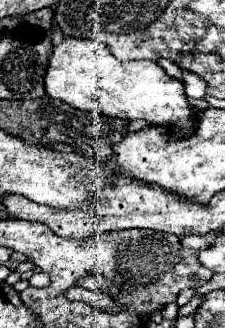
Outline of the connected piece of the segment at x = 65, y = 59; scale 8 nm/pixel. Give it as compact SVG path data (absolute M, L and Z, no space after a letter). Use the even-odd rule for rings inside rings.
M64 37L50 55L44 87L48 97L60 99L74 109L96 111L118 119L146 119L154 125L172 125L172 135L178 139L190 135L196 125L180 81L170 79L158 63L118 63L106 43L94 39Z

